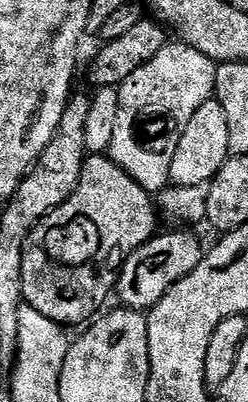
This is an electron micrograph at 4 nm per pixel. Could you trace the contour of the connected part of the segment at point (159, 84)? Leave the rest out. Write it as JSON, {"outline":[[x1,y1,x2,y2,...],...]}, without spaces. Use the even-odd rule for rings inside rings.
{"outline":[[170,43,146,67,138,67,130,79,126,79,118,87,120,106,118,119,114,128,114,137,110,156,120,167,125,169,133,179,149,193,156,195,163,185,170,182,171,152,152,155,152,149,144,153,149,142,140,138,140,124,143,121,156,121,165,117,168,121,183,123,189,121,202,107,202,103,213,100,216,91,217,62,212,61,202,51,191,49,183,43]]}

